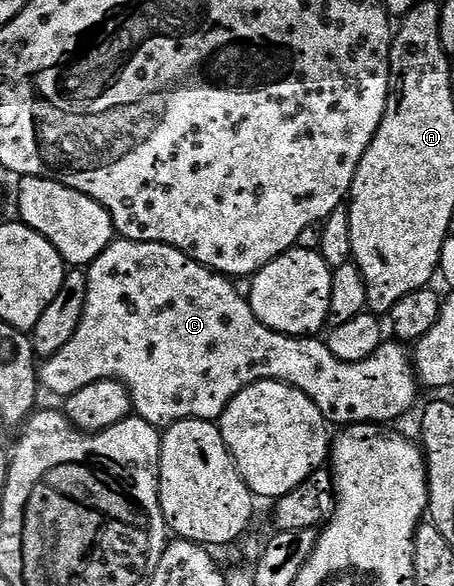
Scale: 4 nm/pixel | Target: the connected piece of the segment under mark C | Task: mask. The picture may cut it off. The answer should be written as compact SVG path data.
M116 239L97 255L92 264L87 266L86 272L88 274L88 286L86 287L86 307L84 308L82 319L78 323L70 343L66 343L66 347L62 347L55 355L47 358L38 369L38 380L41 386L45 390L49 389L50 392L57 393L60 399L66 399L74 391L78 391L95 381L105 379L120 381L128 389L128 393L132 397L132 408L135 416L157 427L167 427L179 421L188 421L192 417L199 421L216 421L223 415L224 408L228 406L229 401L256 381L281 381L287 385L293 385L293 387L305 393L315 403L318 411L322 411L325 421L336 427L388 423L384 421L392 421L395 417L402 416L416 401L418 378L414 372L413 362L410 360L409 350L407 353L404 350L407 348L403 344L391 343L392 345L388 345L388 343L384 343L366 359L361 361L340 361L329 351L327 344L315 336L287 337L284 333L266 328L254 315L248 299L238 299L229 278L222 273L216 273L212 269L207 269L206 266L198 264L197 261L190 259L182 251L178 251L169 245L150 243L149 241Z

